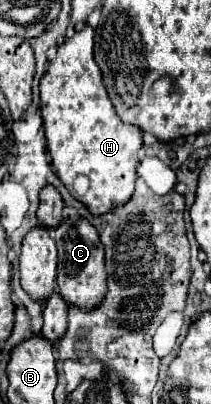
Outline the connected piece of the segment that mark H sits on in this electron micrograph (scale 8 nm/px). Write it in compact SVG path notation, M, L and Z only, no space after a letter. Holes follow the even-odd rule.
M90 25L82 27L82 31L74 31L72 37L66 37L40 79L40 113L48 153L58 177L74 198L90 209L90 213L102 215L116 205L126 203L134 193L142 129L118 119L102 85L102 73L98 71L92 49L94 29ZM80 175L88 177L90 182L84 195L76 194L73 187L74 180Z

